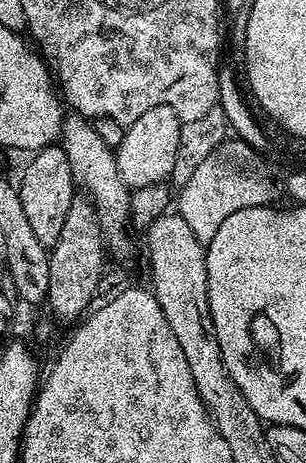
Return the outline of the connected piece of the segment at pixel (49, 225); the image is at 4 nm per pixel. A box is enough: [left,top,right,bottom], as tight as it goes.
[17,144,77,247]

